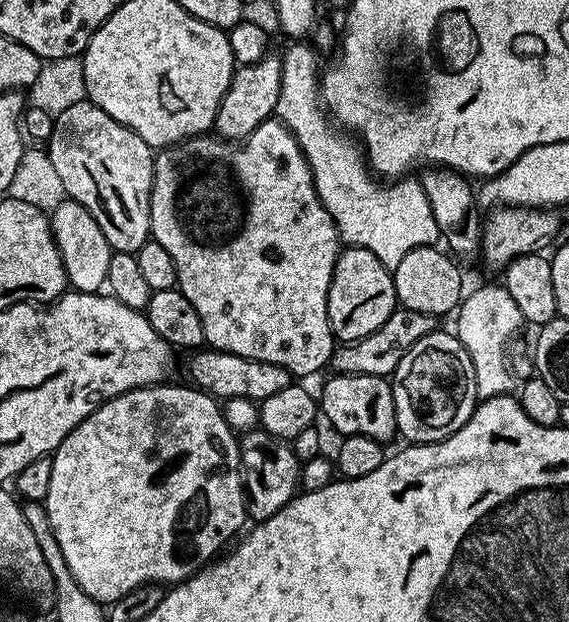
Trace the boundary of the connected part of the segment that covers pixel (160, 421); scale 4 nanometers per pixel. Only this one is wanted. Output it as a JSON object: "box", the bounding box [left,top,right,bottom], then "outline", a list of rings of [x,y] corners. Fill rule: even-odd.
{"box":[45,384,249,603],"outline":[[[171,384],[146,385],[144,389],[134,389],[119,397],[114,397],[111,401],[106,401],[96,413],[86,417],[60,443],[59,448],[51,457],[53,476],[49,482],[49,495],[45,506],[53,535],[56,536],[57,543],[61,543],[61,552],[65,554],[65,563],[69,563],[69,571],[73,571],[73,579],[77,579],[77,583],[81,583],[84,591],[100,603],[117,601],[129,595],[135,588],[151,582],[186,581],[208,563],[214,562],[224,548],[222,545],[235,532],[238,534],[249,521],[249,502],[245,492],[243,471],[239,463],[239,437],[231,430],[230,423],[223,418],[223,413],[219,410],[220,402],[211,394],[204,393],[202,389],[192,387],[190,384],[187,384],[188,386]]]}

